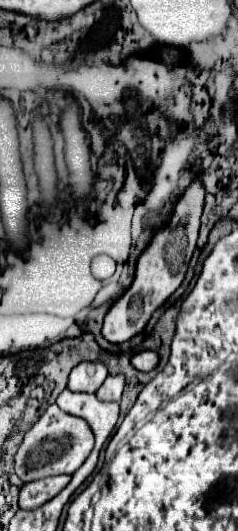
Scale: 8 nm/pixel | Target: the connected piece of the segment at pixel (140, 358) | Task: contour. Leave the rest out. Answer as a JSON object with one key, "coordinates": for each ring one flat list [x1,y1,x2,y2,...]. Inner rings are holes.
{"coordinates":[[140,350,140,352,132,354,130,362,132,362,132,366,134,366,136,370,150,372,150,370,158,364,158,354,156,354,156,352,152,352,152,350]]}

